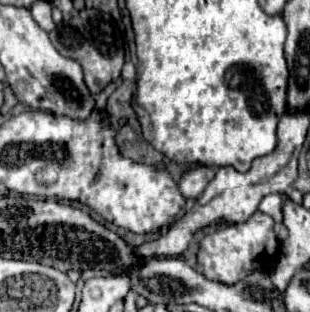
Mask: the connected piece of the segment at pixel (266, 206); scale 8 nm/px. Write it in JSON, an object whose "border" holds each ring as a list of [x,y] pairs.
{"border":[[[270,194],[270,196],[262,198],[262,202],[258,204],[258,210],[268,214],[268,216],[272,216],[274,222],[282,222],[280,204],[282,204],[282,194]]]}

